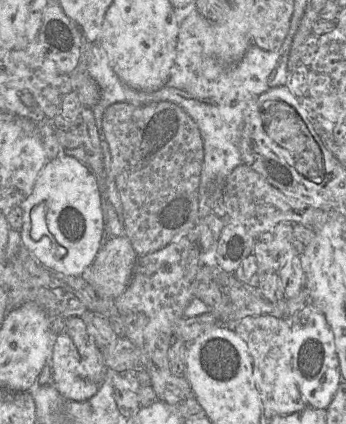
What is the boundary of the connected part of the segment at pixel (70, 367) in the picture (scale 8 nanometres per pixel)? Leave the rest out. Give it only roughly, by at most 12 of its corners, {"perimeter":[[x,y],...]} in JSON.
{"perimeter":[[56,335],[52,384],[66,401],[86,401],[100,384],[78,375],[80,355]]}

